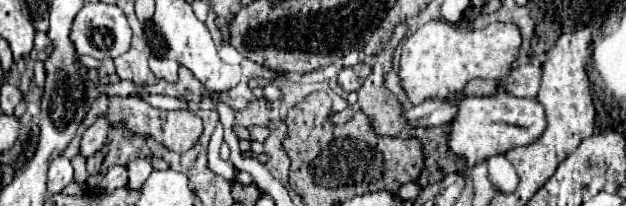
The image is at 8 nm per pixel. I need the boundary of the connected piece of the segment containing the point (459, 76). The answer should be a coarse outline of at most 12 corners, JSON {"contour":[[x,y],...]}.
{"contour":[[429,21],[405,39],[399,77],[413,105],[455,101],[475,77],[503,79],[513,23],[455,31]]}

